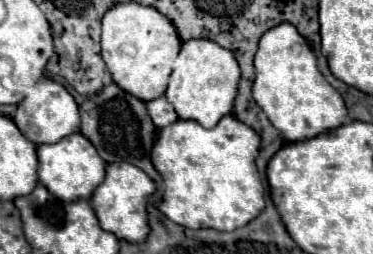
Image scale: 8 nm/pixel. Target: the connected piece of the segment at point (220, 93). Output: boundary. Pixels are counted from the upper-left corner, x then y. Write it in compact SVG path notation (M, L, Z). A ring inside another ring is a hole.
M193 39L185 41L181 47L181 53L169 77L165 97L175 107L179 119L193 119L203 127L213 127L219 123L221 117L233 113L239 79L239 63L229 49L223 49L221 45L209 39Z

